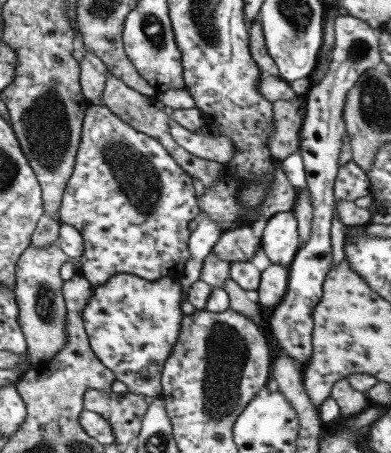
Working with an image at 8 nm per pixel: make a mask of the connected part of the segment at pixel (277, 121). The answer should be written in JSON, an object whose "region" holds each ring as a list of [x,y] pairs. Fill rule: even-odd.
{"region":[[[296,95],[290,100],[277,100],[272,103],[273,132],[267,143],[270,154],[277,161],[288,158],[299,149],[299,132],[305,115],[305,96]]]}

